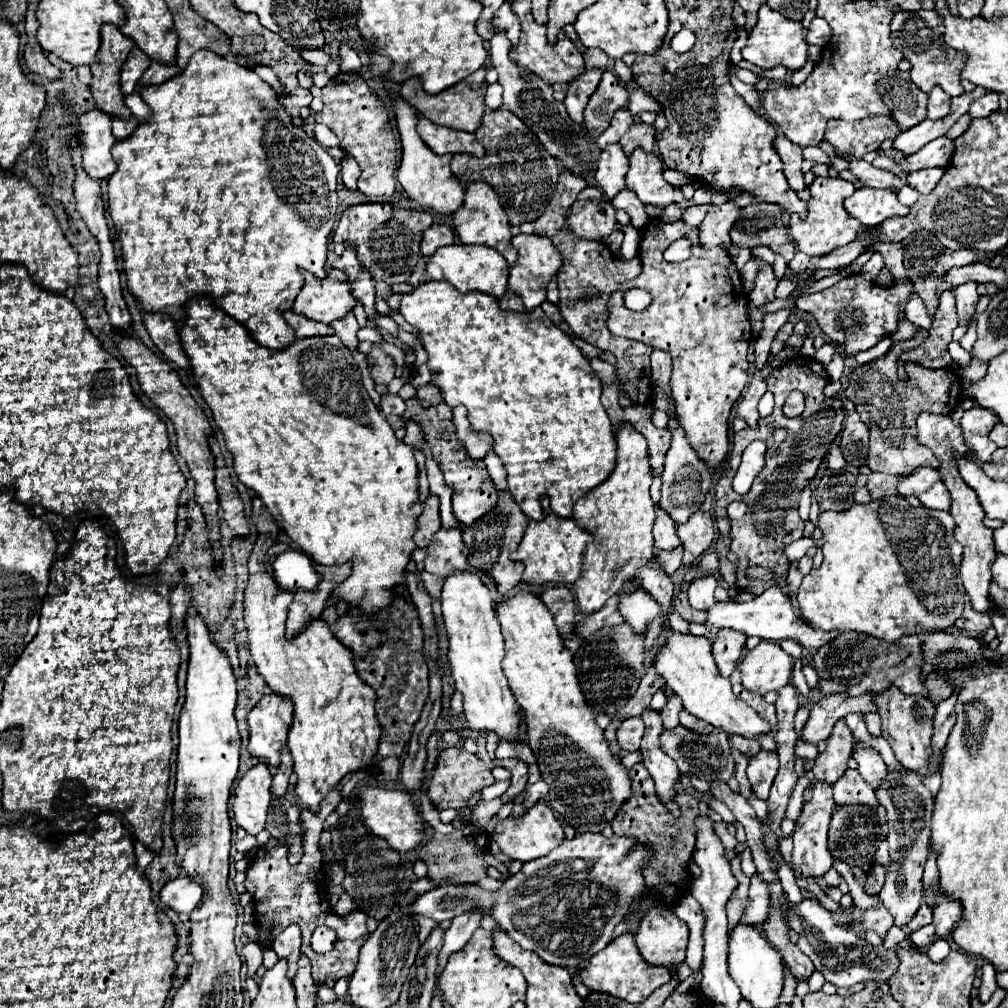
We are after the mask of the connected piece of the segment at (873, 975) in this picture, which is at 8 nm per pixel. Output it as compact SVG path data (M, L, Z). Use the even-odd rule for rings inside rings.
M805 899L801 905L785 903L785 911L789 915L789 927L799 933L797 945L813 961L815 969L823 973L825 981L833 983L835 987L849 989L857 983L869 983L869 981L889 983L891 977L897 973L899 969L897 949L905 947L903 943L899 943L895 949L885 949L883 945L873 947L863 937L859 937L853 929L835 925L833 913L823 909L821 903L813 899Z

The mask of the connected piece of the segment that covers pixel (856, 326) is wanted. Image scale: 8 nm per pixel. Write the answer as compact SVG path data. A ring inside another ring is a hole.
M857 273L857 277L849 275L829 289L803 295L797 301L797 309L809 311L815 317L821 331L829 337L831 343L837 345L837 351L843 357L853 357L859 351L875 347L881 339L897 331L899 319L905 317L905 303L909 301L911 295L913 295L913 283L909 279L893 279L893 283L885 287L883 295L881 285L865 281Z

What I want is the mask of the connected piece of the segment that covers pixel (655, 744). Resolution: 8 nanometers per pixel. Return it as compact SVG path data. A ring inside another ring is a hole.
M647 709L641 715L641 719L645 721L645 727L647 727L643 743L641 743L643 765L655 781L657 797L661 799L661 803L667 805L667 809L673 813L673 817L679 817L681 809L677 807L677 803L673 803L673 797L675 797L675 783L681 779L681 773L679 773L675 761L669 755L665 755L659 747L659 735L663 733L661 717L659 717L659 713Z

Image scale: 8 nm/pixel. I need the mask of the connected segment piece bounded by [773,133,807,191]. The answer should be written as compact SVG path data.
M781 133L775 137L773 141L773 147L777 151L777 155L781 157L783 161L783 173L789 181L789 187L793 191L801 191L805 189L805 181L803 181L803 173L801 173L801 163L803 163L803 157L801 157L801 147L797 147L795 143L789 143L789 139L785 139Z

